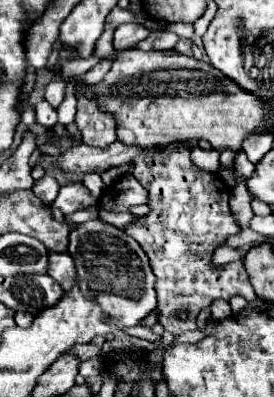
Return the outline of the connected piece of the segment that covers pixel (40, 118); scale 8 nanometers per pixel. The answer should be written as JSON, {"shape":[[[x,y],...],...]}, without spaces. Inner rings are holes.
{"shape":[[[41,101],[41,103],[35,107],[35,117],[37,117],[37,123],[39,123],[39,125],[49,127],[49,129],[53,129],[55,123],[57,123],[57,111],[55,111],[47,101]]]}

